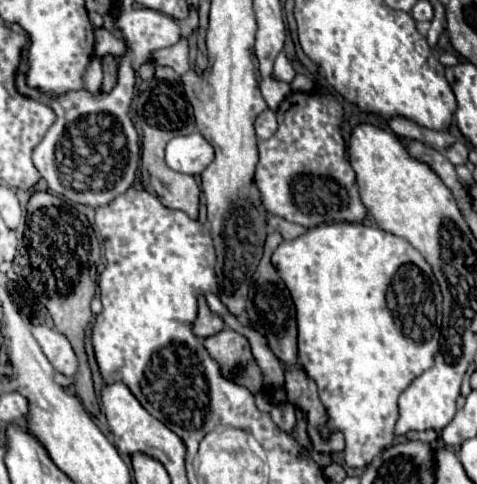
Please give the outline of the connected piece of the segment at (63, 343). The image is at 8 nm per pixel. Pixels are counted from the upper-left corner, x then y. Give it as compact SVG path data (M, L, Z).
M35 326L33 336L55 370L59 370L65 376L73 376L77 372L77 356L63 334L49 326Z

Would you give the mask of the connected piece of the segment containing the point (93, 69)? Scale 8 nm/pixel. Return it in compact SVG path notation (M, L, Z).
M93 58L93 60L91 60L91 64L87 66L85 82L87 82L87 90L89 90L89 92L99 92L99 90L101 90L103 72L101 72L101 64L99 64L99 60L97 60L97 58Z

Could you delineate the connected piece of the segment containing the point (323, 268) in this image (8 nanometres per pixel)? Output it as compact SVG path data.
M335 222L335 224L321 224L311 230L307 230L303 236L279 244L279 248L273 252L273 266L277 268L279 276L287 284L295 310L297 310L297 330L299 330L299 364L307 372L309 378L315 380L319 388L319 398L327 412L327 424L323 426L323 434L329 436L333 432L341 432L345 436L345 462L351 468L365 468L371 464L373 458L377 458L395 438L395 422L399 418L397 410L397 398L399 394L413 382L415 376L421 376L427 368L433 366L433 356L439 350L439 338L441 338L441 292L437 286L437 280L431 272L431 266L425 262L425 258L403 238L397 238L389 232L383 232L377 226L367 224L353 224L353 222Z

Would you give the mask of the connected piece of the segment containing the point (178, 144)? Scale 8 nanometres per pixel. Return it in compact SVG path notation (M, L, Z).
M199 134L175 136L165 148L165 162L175 172L197 176L213 160L213 146Z

